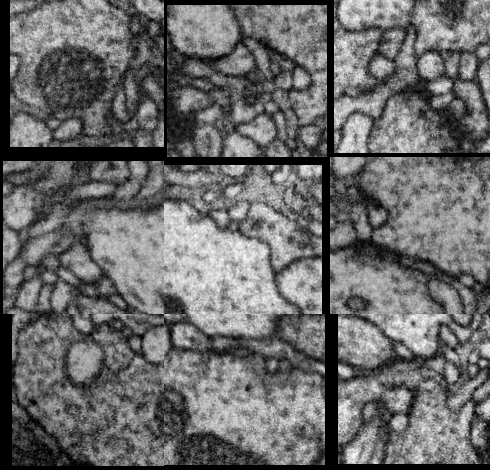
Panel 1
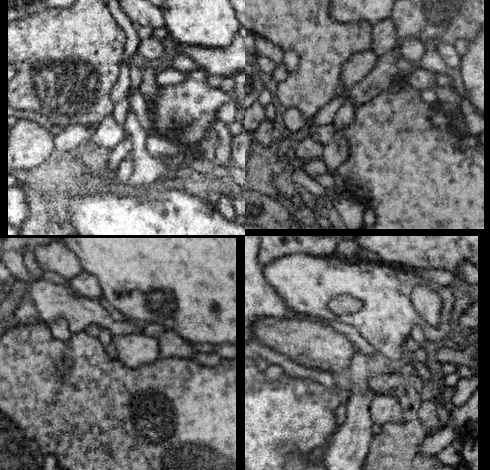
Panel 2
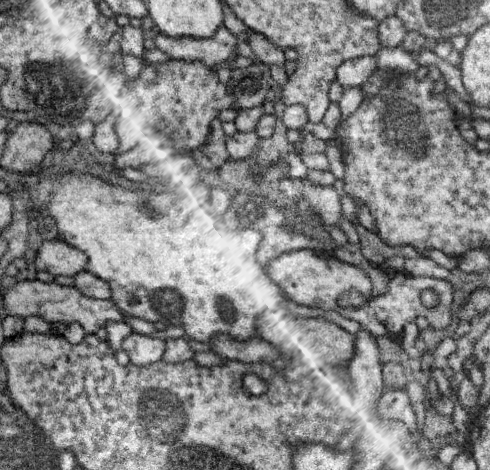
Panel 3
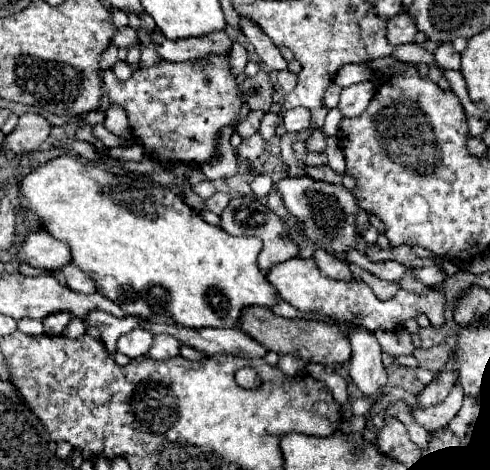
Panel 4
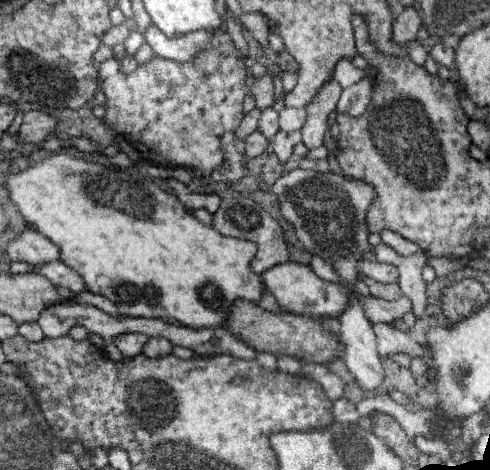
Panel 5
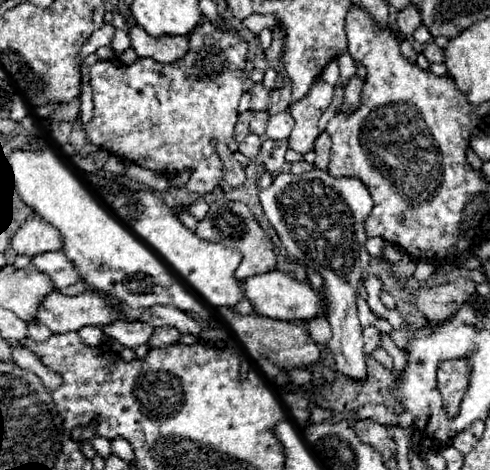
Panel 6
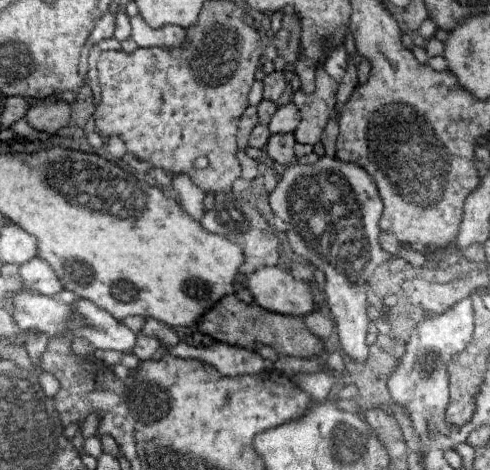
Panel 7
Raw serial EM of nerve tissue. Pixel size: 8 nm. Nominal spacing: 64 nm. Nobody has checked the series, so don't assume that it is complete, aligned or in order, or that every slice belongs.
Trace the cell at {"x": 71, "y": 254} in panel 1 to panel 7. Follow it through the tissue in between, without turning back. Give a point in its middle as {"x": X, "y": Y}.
{"x": 14, "y": 246}

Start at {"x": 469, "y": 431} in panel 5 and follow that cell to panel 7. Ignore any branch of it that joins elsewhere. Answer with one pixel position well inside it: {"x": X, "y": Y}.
{"x": 478, "y": 439}

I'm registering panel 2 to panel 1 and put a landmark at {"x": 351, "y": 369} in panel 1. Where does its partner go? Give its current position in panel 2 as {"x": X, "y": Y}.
{"x": 329, "y": 377}

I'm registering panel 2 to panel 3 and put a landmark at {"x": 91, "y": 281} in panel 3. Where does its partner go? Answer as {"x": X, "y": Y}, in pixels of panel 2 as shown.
{"x": 78, "y": 279}

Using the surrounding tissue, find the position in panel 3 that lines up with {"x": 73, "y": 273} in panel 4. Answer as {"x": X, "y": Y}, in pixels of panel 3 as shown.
{"x": 77, "y": 278}

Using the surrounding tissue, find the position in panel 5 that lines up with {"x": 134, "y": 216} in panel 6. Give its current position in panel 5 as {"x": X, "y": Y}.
{"x": 146, "y": 208}

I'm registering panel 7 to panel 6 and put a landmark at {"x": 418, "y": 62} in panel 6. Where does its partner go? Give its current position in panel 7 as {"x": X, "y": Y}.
{"x": 422, "y": 59}

